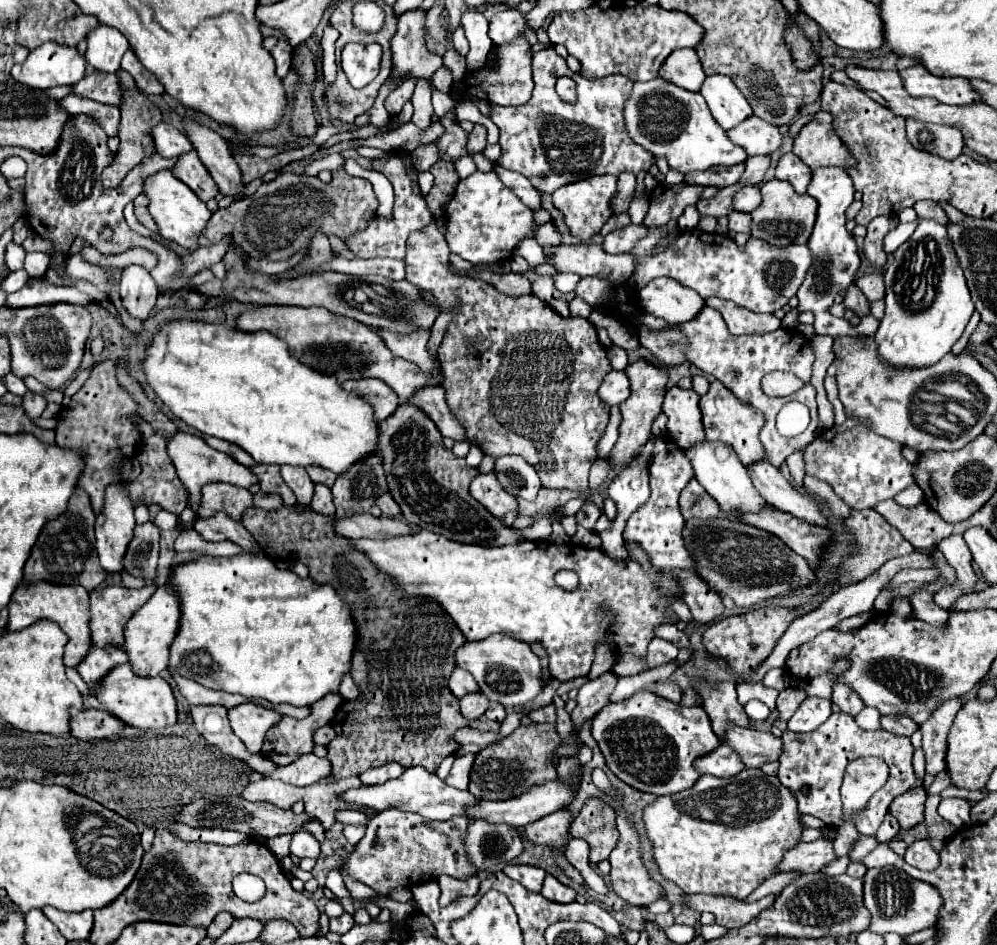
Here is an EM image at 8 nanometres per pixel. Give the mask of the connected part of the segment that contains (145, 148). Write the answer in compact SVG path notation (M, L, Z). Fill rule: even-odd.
M120 69L116 75L122 81L122 105L120 105L122 121L120 121L120 133L118 133L120 135L120 147L116 151L114 163L102 173L102 185L104 187L116 187L134 165L142 163L144 157L154 153L154 143L152 143L152 137L150 137L150 129L156 123L162 121L160 109L144 93L138 91L138 87L134 85L134 79L130 75L126 75L124 69Z

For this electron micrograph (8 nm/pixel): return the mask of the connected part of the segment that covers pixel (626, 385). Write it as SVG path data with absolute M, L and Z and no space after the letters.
M610 371L598 389L598 397L610 407L620 405L626 397L630 397L630 381L628 381L626 373Z

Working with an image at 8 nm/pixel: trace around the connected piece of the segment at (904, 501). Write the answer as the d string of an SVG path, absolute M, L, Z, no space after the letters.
M910 485L902 493L898 493L898 499L896 501L900 505L904 505L904 507L914 507L914 505L918 505L918 503L924 501L924 493L922 493L922 489L918 485Z

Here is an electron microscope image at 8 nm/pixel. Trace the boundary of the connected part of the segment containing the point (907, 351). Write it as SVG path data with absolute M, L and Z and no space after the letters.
M920 219L910 241L902 243L884 273L886 313L874 335L878 357L896 369L924 369L938 363L962 337L974 313L970 291L958 265L946 225Z

